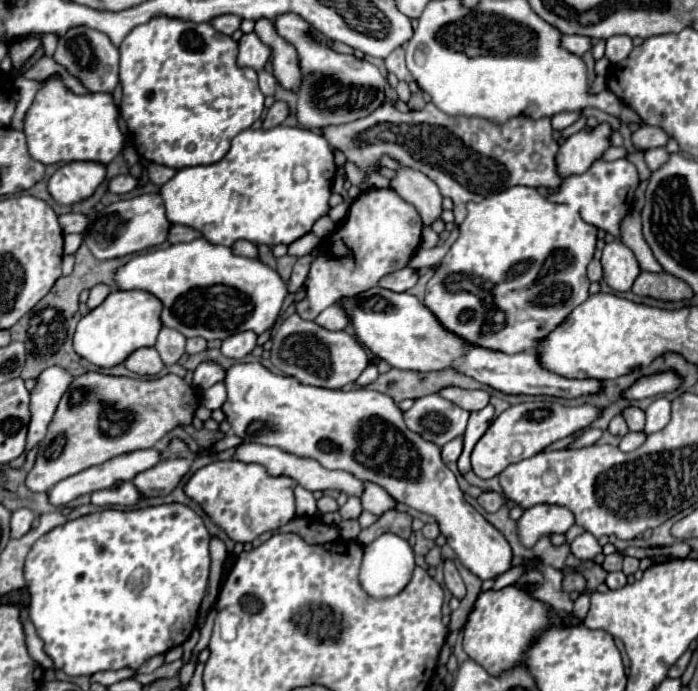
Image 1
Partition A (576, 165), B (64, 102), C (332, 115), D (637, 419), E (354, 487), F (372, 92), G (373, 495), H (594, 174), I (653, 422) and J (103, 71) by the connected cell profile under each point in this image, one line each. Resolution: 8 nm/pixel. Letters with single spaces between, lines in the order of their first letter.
A
B
C F
D
E
G
H
I
J

